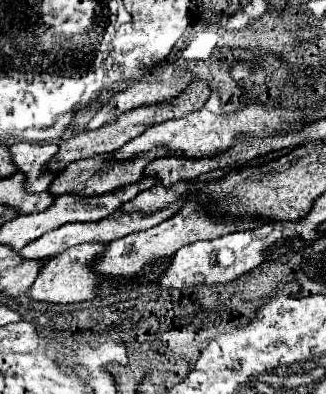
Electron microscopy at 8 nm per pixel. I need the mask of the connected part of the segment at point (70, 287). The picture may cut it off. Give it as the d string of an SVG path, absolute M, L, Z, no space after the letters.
M86 243L86 245L76 245L74 249L66 249L66 253L60 253L58 257L50 257L42 265L38 279L30 287L30 299L42 303L56 303L56 305L94 299L98 295L98 283L102 279L90 271L90 263L98 253L102 253L104 247L106 247L104 243Z

